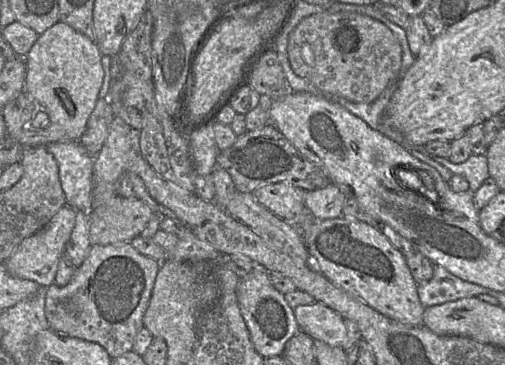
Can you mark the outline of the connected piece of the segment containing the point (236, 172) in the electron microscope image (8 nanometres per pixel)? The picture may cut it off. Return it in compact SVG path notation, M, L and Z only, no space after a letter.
M274 124L238 136L231 147L219 152L217 166L230 174L236 191L243 193L253 193L258 187L278 182L287 182L305 191L331 184L323 170L304 157Z

